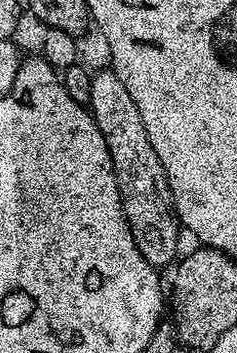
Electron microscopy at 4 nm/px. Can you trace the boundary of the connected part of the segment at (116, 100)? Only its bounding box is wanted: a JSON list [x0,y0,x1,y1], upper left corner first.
[88,67,180,267]

